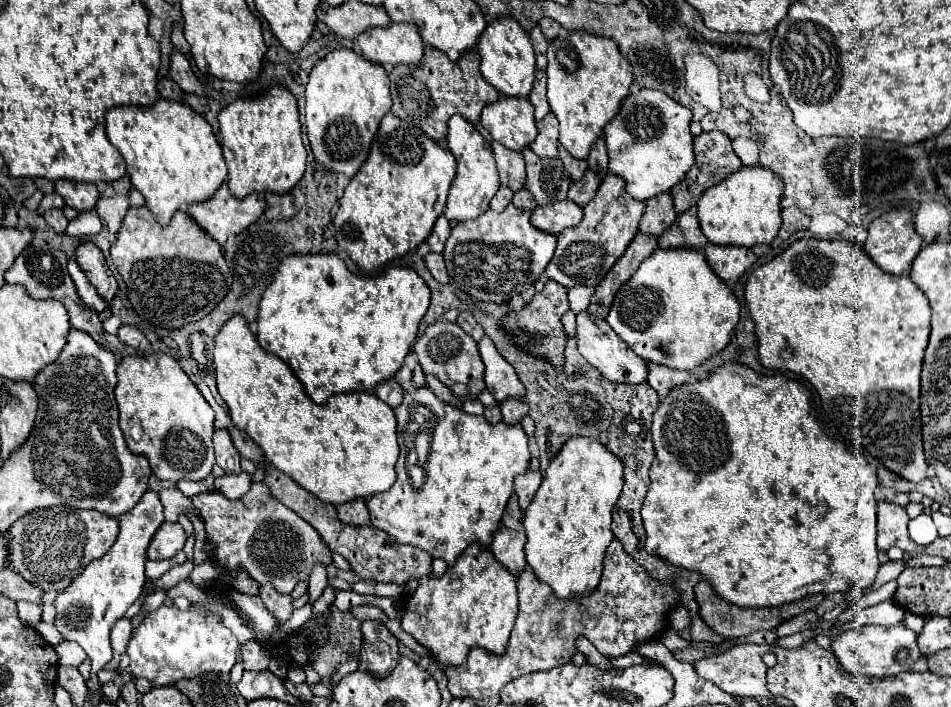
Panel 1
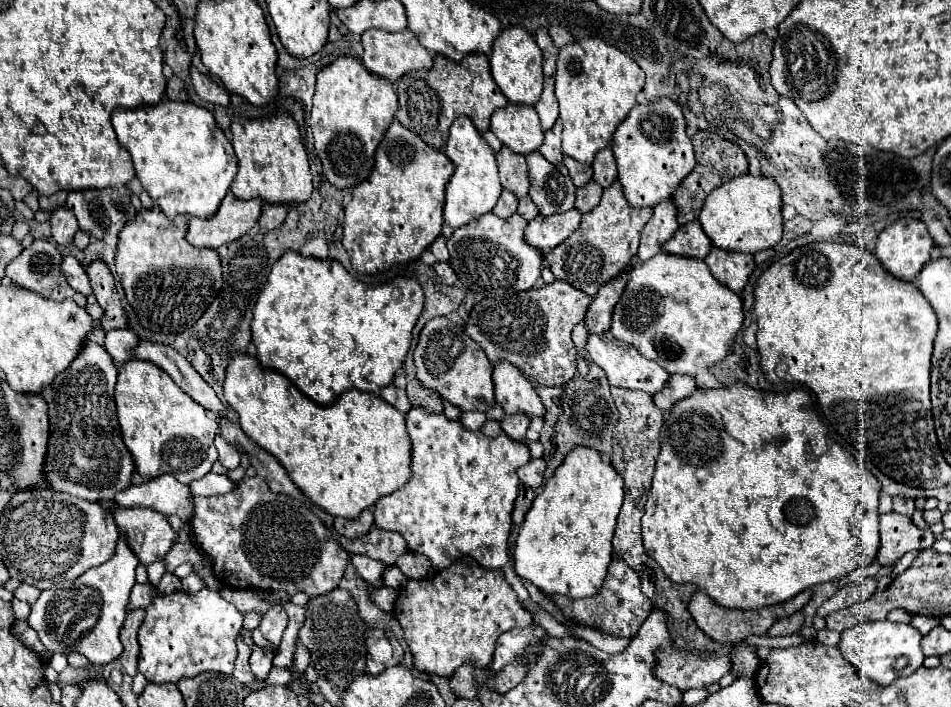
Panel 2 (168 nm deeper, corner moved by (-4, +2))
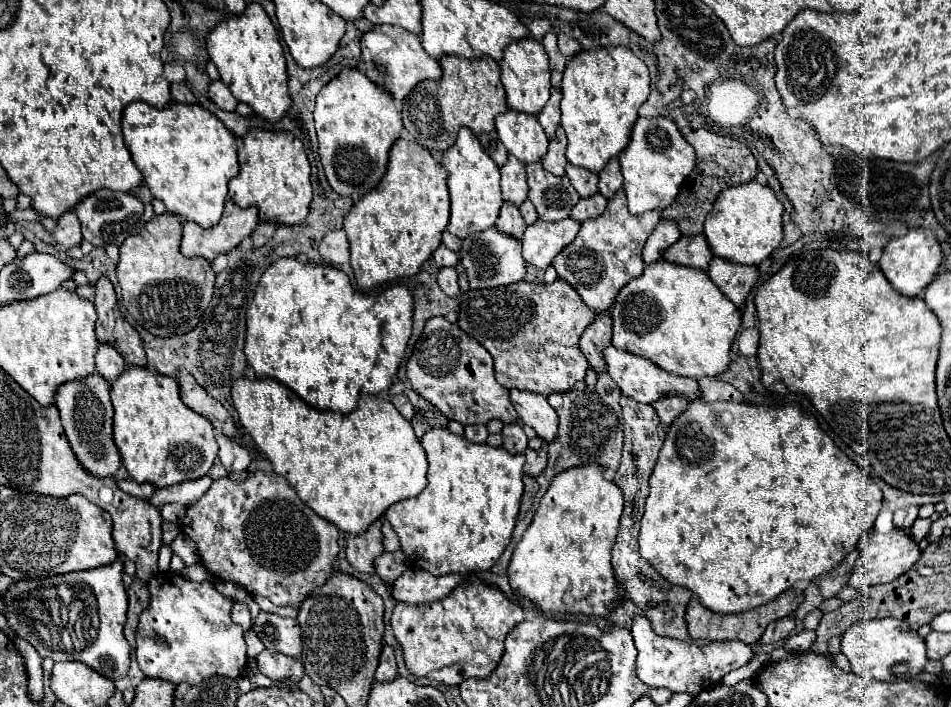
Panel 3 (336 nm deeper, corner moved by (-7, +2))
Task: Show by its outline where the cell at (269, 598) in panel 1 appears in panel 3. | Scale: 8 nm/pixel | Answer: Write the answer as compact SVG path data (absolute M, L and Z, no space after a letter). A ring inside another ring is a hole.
M260 611L254 619L252 631L262 639L266 649L274 649L290 657L298 657L302 651L298 619Z

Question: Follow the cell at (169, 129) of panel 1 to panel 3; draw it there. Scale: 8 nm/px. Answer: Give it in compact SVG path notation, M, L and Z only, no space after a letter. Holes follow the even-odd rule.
M134 101L124 109L122 133L136 167L144 175L144 183L148 185L150 193L168 207L170 213L178 213L186 221L196 221L204 229L220 221L228 195L228 181L238 173L240 165L236 153L236 137L224 127L218 117L214 117L200 105L170 103L164 109L156 109L142 101Z

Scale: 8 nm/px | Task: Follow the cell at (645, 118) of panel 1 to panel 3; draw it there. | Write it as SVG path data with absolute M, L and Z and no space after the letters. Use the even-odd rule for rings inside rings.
M640 117L632 129L628 147L618 155L618 161L622 165L628 209L632 215L640 215L650 209L662 211L676 199L682 181L694 169L694 149L682 137L672 119Z

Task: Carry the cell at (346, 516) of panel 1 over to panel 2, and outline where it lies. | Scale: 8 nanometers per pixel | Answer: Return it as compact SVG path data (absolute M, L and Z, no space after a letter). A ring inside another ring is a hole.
M363 511L361 519L355 519L353 523L349 523L349 519L335 519L335 529L345 535L345 537L361 537L365 533L369 533L369 529L373 527L373 511Z

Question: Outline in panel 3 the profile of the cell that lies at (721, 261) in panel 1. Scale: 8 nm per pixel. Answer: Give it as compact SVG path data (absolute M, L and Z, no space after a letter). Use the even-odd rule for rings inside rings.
M712 259L708 277L718 285L718 289L738 307L742 309L746 297L754 283L758 281L758 269L750 265L738 265L726 259Z

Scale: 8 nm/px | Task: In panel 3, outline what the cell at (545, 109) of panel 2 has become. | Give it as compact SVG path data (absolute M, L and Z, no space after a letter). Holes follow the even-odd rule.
M552 89L552 95L550 95L544 111L538 115L538 121L544 127L548 139L554 137L556 127L560 125L560 99L562 99L562 93L556 91L556 89Z

